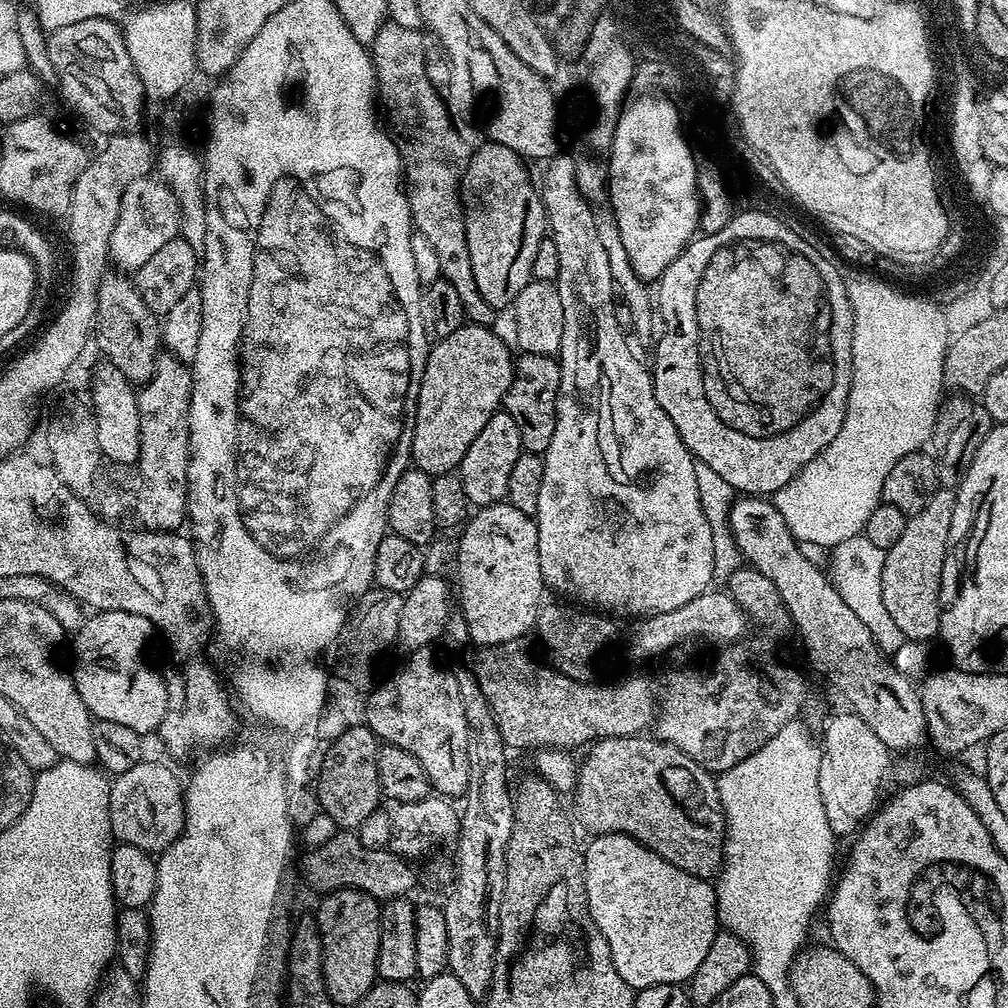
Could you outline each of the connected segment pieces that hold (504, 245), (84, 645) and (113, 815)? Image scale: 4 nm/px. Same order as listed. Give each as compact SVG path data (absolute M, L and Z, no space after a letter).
M484 142L480 149L473 151L468 157L468 165L464 171L464 177L460 183L460 201L464 203L464 225L466 226L466 242L470 246L470 266L474 266L474 282L478 282L478 294L486 298L486 302L493 310L500 310L507 306L515 305L518 294L528 285L532 279L532 267L534 266L534 254L538 254L538 246L546 238L546 217L544 204L540 201L540 194L534 180L528 177L529 165L523 156L518 155L510 146L502 146L491 142Z
M100 610L89 615L84 623L76 629L72 640L72 668L70 675L76 684L82 702L86 702L88 713L96 720L119 722L129 730L141 734L155 733L168 712L168 685L165 677L160 676L144 661L144 647L148 639L154 636L150 621L133 612L118 612L115 610Z
M141 760L130 770L117 773L111 781L110 824L113 837L121 844L138 846L149 854L159 854L169 848L183 835L184 830L184 796L182 782L164 764Z

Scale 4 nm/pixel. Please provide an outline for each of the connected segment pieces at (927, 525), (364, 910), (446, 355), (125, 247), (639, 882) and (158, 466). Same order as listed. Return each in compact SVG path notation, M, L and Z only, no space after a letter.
M938 487L922 510L908 516L906 530L902 530L898 542L886 549L882 569L882 601L905 641L935 641L940 635L942 566L946 562L955 501L953 489Z
M339 888L337 892L329 892L323 897L320 909L314 912L316 925L324 947L324 977L330 998L338 1006L350 1006L358 1002L372 985L377 983L376 959L378 958L378 942L380 941L380 909L381 905L370 894L359 892L356 888Z
M466 322L461 328L454 330L454 334L439 337L429 347L426 366L422 370L422 382L418 390L411 463L431 477L440 476L443 472L456 472L466 450L470 450L470 442L478 438L482 426L490 422L492 415L501 411L504 395L512 381L514 352L511 347L508 349L491 332L492 330L491 327L482 324Z
M159 178L130 182L122 196L118 222L114 222L114 232L110 234L108 255L111 263L125 273L136 273L142 265L150 262L150 258L154 258L154 254L158 254L158 250L162 250L162 246L166 246L166 242L181 235L180 219L180 204L175 194Z
M626 834L592 836L589 841L584 848L586 898L622 982L639 990L691 981L718 931L715 887L678 870Z
M164 350L156 357L153 376L137 391L140 411L140 489L136 492L136 516L149 532L174 532L188 514L188 443L192 369Z

